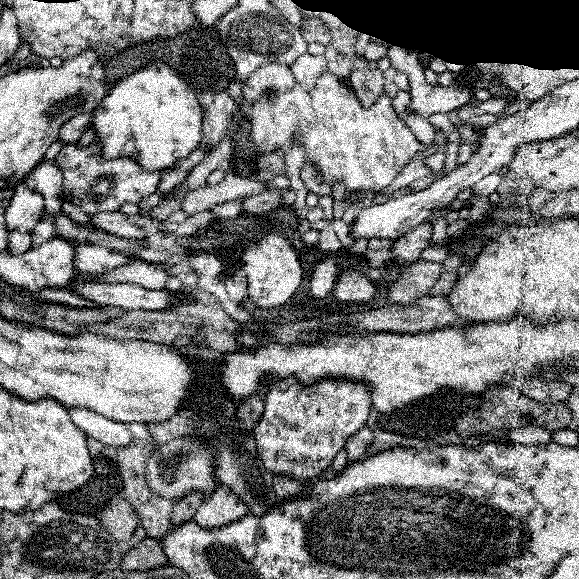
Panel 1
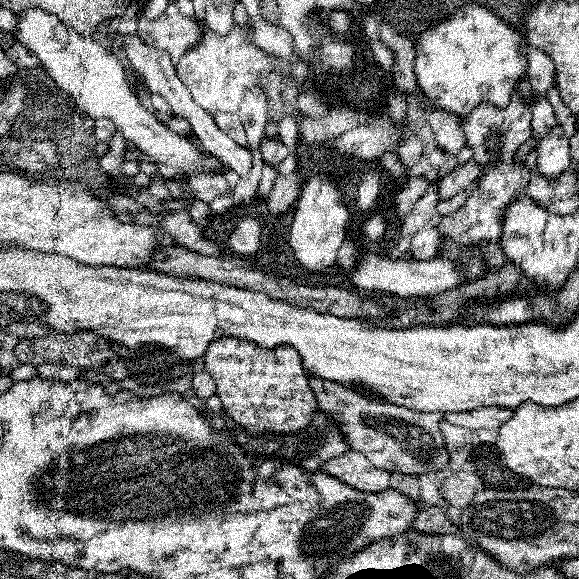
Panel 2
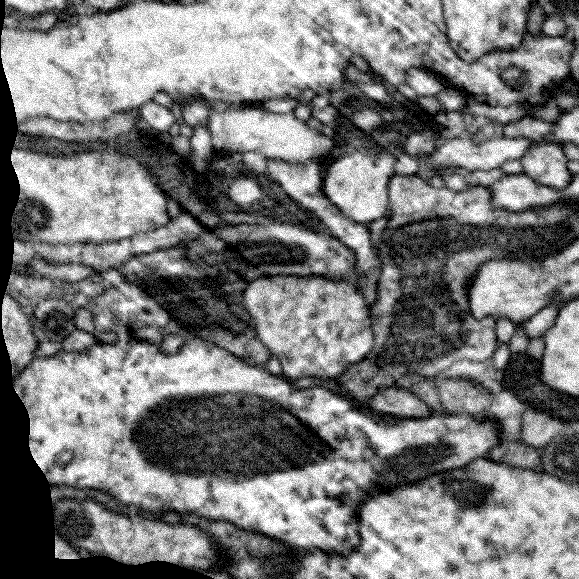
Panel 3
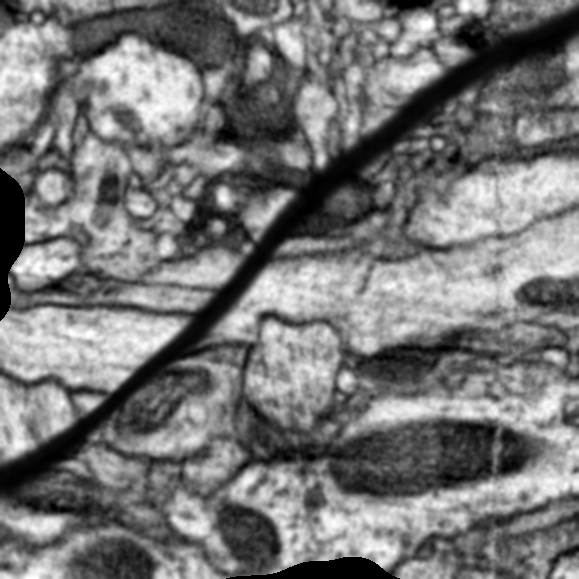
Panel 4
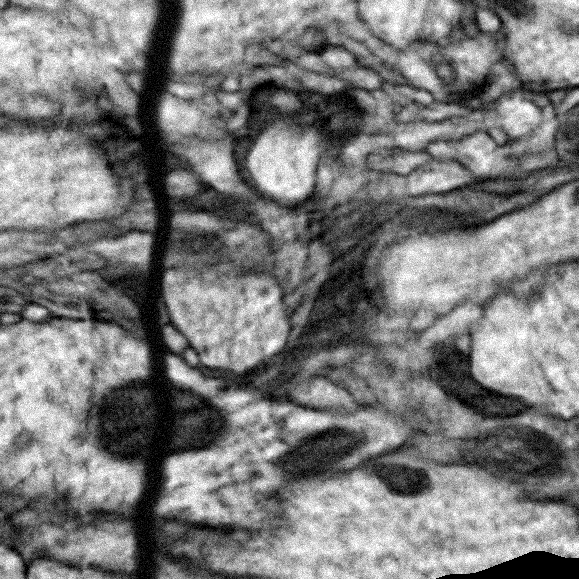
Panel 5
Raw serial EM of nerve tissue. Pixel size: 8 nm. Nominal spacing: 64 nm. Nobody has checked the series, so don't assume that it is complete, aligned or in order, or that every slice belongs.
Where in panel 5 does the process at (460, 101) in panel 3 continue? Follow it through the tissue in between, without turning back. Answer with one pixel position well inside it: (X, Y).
(363, 78)

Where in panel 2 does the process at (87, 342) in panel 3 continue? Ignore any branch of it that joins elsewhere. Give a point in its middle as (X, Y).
(20, 373)

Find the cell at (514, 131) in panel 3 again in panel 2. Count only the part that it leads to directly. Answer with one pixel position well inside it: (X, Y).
(464, 176)

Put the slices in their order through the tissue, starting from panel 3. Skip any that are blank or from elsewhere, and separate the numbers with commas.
3, 5, 1, 2, 4

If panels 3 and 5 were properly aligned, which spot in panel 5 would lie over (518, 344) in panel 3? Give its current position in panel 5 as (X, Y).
(440, 333)

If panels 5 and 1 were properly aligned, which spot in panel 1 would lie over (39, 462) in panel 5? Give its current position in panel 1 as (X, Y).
(559, 573)

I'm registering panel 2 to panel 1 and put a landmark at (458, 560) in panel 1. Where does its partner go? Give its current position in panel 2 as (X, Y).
(100, 509)

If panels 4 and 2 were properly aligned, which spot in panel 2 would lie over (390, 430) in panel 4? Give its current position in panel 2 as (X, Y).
(164, 442)

